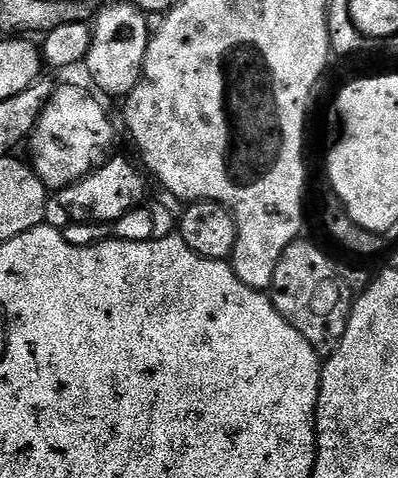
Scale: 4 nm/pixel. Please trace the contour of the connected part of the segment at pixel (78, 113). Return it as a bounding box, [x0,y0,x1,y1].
[28,86,114,193]

